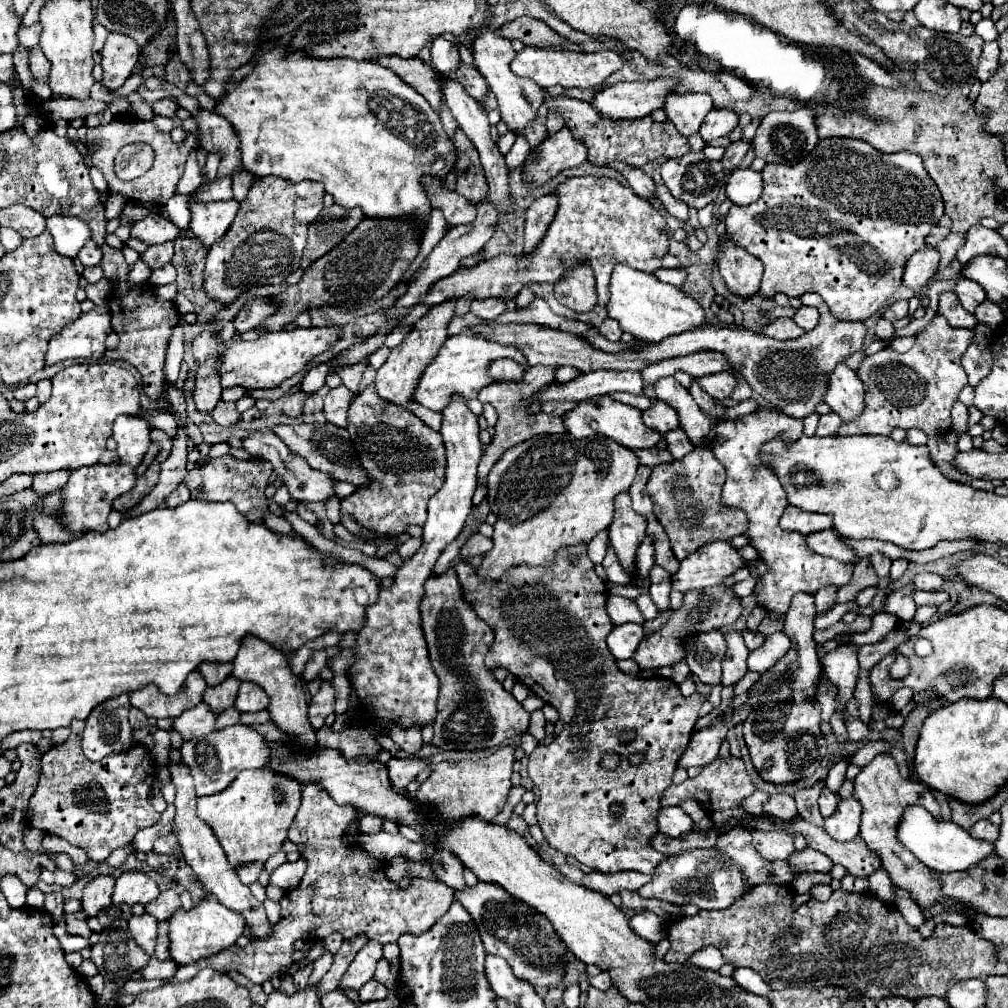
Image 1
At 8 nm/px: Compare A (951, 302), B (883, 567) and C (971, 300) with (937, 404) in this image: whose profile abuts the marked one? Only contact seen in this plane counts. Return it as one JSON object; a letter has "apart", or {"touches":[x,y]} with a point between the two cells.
{"A":{"touches":[953,325]},"B":"apart","C":"apart"}

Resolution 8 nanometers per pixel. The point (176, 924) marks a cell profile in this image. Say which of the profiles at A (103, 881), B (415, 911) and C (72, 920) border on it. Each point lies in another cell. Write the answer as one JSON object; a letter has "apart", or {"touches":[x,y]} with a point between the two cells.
{"A":"apart","B":{"touches":[219,951]},"C":"apart"}

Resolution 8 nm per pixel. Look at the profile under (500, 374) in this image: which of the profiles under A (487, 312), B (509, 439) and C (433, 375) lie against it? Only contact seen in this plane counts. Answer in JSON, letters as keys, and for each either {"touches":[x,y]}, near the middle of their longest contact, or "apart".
{"A":"apart","B":{"touches":[512,381]},"C":{"touches":[503,358]}}

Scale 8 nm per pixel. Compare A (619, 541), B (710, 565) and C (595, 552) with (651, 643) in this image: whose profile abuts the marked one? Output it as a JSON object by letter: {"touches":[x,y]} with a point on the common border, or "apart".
{"A":"apart","B":{"touches":[702,587]},"C":"apart"}

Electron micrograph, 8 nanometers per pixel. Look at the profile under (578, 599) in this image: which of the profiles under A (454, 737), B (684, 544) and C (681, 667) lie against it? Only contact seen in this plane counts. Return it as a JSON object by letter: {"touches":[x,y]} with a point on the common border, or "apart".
{"A":{"touches":[477,616]},"B":"apart","C":{"touches":[673,681]}}

